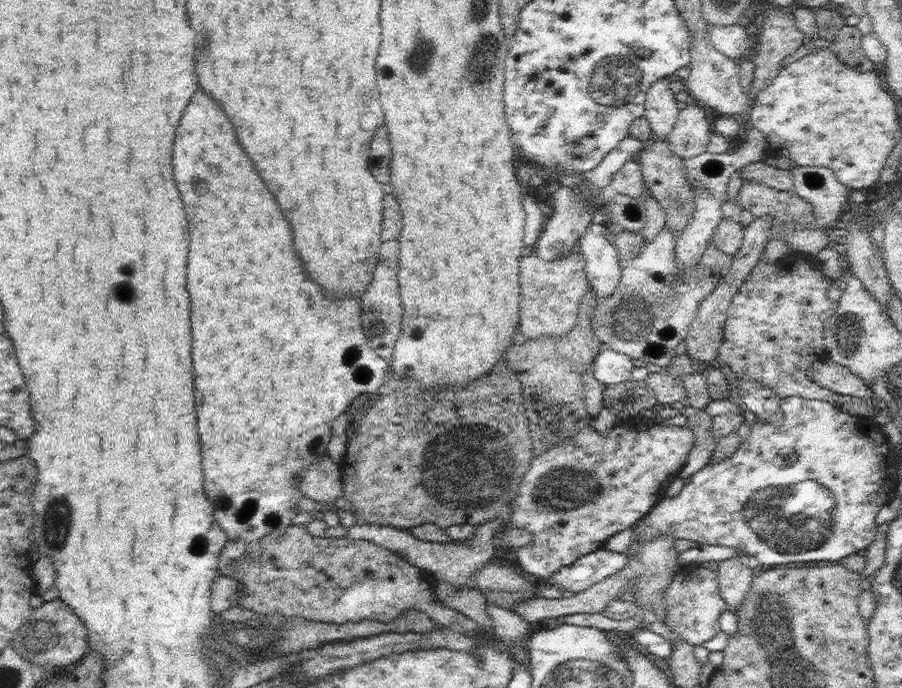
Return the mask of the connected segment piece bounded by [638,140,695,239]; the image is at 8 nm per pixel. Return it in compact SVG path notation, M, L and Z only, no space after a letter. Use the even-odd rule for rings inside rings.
M656 140L639 152L638 161L641 163L641 173L647 192L655 198L666 213L666 225L674 231L677 239L684 233L695 210L693 188L685 175L683 158L671 151L671 146L666 140Z

